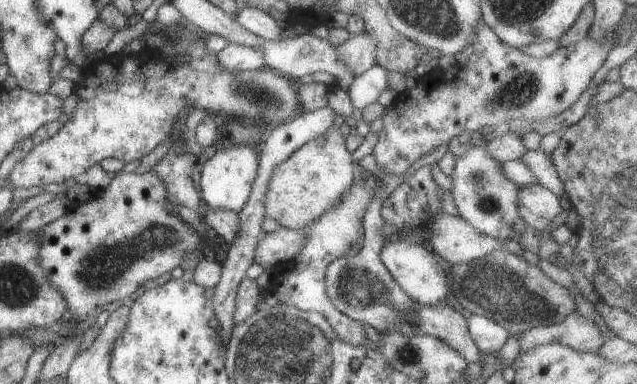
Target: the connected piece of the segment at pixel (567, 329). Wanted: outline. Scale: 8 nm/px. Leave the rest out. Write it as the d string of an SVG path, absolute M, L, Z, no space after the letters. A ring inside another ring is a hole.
M573 311L556 324L536 325L527 331L518 333L519 352L526 352L534 346L550 343L564 344L572 350L594 353L605 337L600 328L590 318Z

